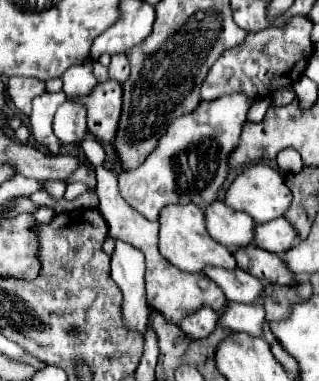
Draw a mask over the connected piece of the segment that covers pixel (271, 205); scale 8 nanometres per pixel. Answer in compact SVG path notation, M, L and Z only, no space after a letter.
M253 163L253 167L245 167L245 171L231 181L231 185L225 191L225 203L253 217L255 223L267 223L271 219L281 217L287 211L291 203L291 191L285 185L283 175L277 169L265 163Z

